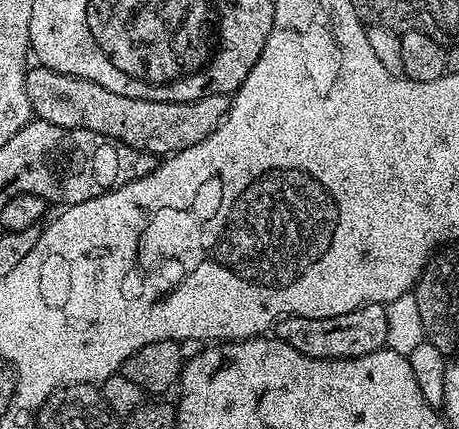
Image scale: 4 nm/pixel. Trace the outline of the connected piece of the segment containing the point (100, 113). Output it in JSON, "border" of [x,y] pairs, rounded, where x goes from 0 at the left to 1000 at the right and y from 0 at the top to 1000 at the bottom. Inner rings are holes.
{"border":[[[89,154],[68,156],[59,166],[57,207],[65,231],[65,259],[81,277],[142,298],[200,303],[209,312],[253,322],[261,331],[270,331],[270,340],[314,350],[346,368],[410,350],[410,340],[427,340],[427,331],[444,331],[444,322],[453,322],[453,312],[462,312],[462,303],[471,303],[484,291],[484,280],[497,266],[503,238],[499,221],[455,224],[418,238],[331,238],[314,228],[270,228],[270,219],[244,219],[244,210],[227,210],[227,200],[209,200],[209,191],[131,172],[122,163]]]}

